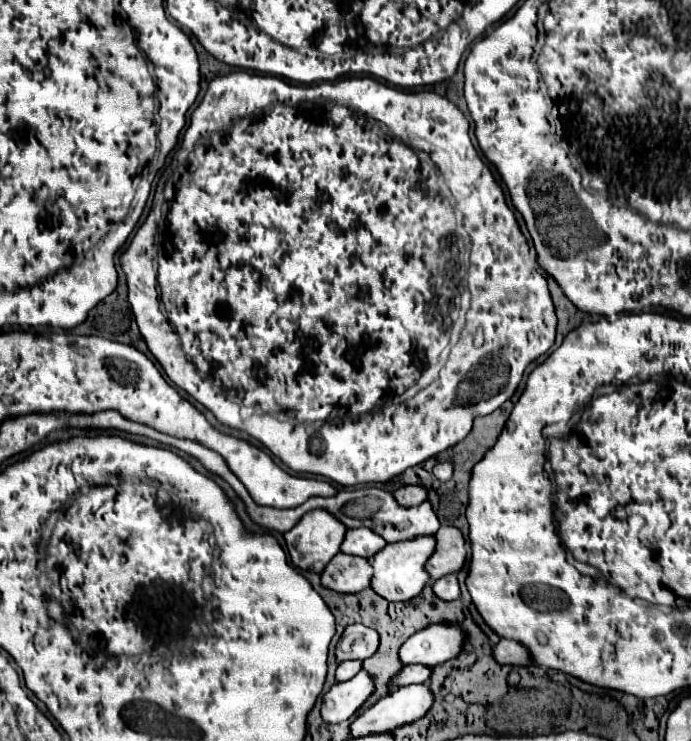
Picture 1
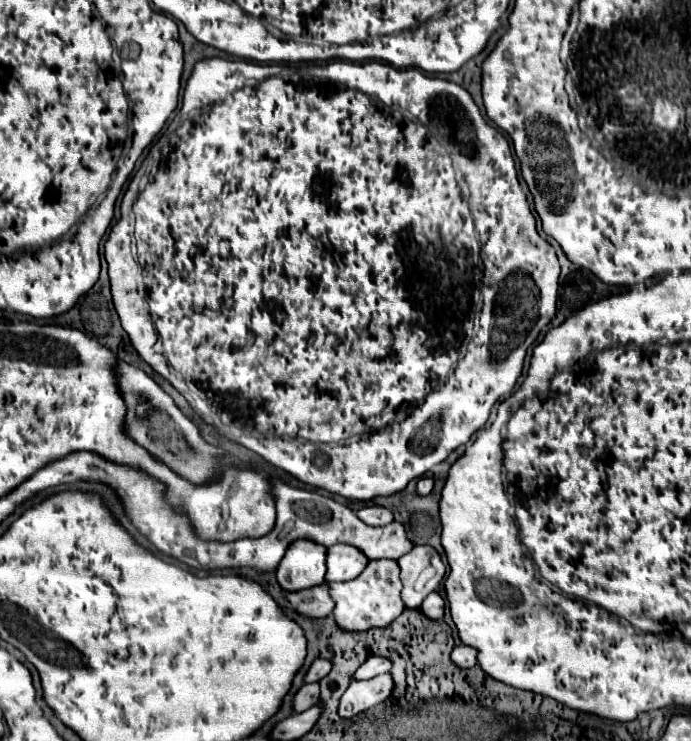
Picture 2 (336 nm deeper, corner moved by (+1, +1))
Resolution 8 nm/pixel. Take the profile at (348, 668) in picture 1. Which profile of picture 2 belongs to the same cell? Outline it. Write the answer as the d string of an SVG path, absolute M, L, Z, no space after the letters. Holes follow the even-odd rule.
M310 683L310 685L302 685L296 695L294 695L294 703L292 703L292 711L294 713L302 713L310 707L314 707L318 703L320 697L320 685L318 683Z

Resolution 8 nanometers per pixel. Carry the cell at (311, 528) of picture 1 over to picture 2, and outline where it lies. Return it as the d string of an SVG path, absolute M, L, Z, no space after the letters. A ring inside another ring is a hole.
M294 541L276 569L276 581L284 591L302 591L324 583L326 549L310 541Z

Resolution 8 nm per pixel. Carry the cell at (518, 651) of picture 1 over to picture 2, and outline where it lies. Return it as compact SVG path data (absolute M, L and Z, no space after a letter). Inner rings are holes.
M458 645L454 647L452 655L450 655L452 663L460 669L468 669L468 667L474 667L476 665L476 651L468 645Z

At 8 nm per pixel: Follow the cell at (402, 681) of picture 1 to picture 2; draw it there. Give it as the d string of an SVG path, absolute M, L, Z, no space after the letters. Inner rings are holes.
M388 673L366 679L366 681L352 681L346 693L340 699L338 715L342 719L350 719L382 701L388 699L388 693L392 693L392 677Z

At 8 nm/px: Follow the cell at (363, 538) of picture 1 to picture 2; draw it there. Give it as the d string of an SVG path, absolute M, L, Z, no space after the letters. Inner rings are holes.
M332 545L326 555L326 581L350 581L362 573L368 559L350 545Z

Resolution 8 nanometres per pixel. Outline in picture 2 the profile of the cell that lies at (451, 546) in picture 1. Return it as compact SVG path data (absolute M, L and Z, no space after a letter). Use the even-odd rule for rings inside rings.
M416 545L410 553L398 559L402 579L402 603L406 609L418 609L420 601L438 589L446 565L440 555L428 545Z

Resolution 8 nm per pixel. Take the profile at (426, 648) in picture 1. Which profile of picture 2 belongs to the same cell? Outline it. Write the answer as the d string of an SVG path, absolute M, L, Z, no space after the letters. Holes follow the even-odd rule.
M370 657L370 659L366 659L366 661L354 671L352 679L356 679L356 681L370 679L370 677L376 677L376 675L380 675L380 673L388 673L390 667L392 667L392 663L390 663L388 659L384 659L384 657Z

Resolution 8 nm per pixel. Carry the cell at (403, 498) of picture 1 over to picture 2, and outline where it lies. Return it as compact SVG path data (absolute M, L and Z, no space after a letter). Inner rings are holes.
M364 507L356 513L356 517L370 527L382 527L392 521L392 511L386 507Z

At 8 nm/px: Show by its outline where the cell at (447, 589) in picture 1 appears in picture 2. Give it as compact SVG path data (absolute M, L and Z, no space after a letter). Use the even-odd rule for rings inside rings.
M430 593L430 595L422 601L420 611L422 611L428 619L432 619L432 621L440 621L442 615L444 615L444 603L446 603L446 601L442 599L442 595Z

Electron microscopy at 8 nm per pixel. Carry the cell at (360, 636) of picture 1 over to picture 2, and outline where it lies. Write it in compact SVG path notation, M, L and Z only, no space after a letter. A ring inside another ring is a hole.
M316 659L316 661L310 665L310 669L306 671L304 683L316 683L316 681L320 681L320 679L328 673L328 669L330 669L330 661Z

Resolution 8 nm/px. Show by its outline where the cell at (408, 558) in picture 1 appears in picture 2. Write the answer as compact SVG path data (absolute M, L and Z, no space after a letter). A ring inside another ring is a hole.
M368 561L366 569L356 579L346 583L328 583L328 587L334 599L332 617L336 625L344 631L368 631L372 627L388 627L404 611L404 605L400 605L400 569L396 561Z

